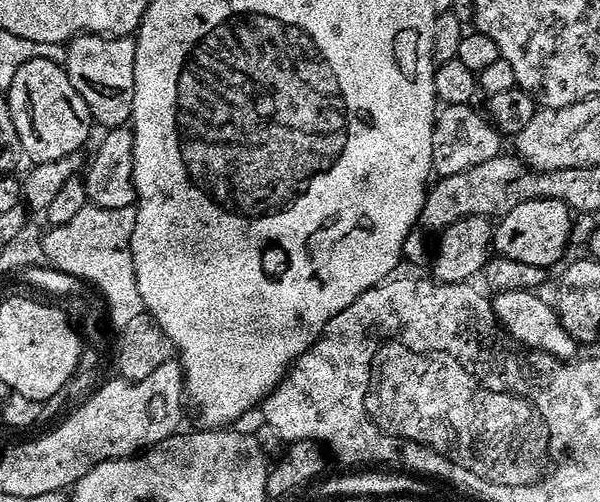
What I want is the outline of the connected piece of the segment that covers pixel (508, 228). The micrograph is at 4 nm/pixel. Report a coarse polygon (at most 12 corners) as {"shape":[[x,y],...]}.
{"shape":[[530,199],[494,224],[496,252],[554,268],[573,212]]}

